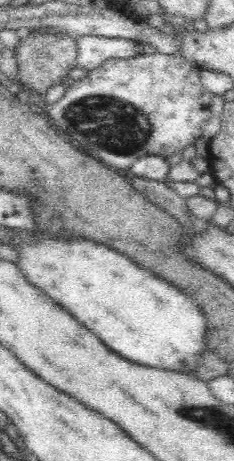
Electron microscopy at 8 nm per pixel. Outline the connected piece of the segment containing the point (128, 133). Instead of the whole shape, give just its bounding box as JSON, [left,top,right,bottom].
[44,51,212,169]

